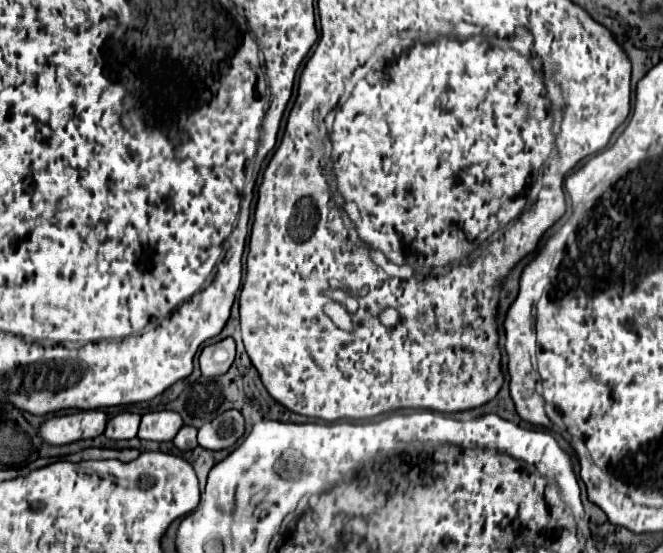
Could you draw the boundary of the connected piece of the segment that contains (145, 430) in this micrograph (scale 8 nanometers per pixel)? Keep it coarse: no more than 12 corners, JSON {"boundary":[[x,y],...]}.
{"boundary":[[173,410],[141,418],[139,438],[171,442],[183,420]]}

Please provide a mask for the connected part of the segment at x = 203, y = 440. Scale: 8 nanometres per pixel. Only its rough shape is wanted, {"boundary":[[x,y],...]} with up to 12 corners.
{"boundary":[[227,410],[199,428],[199,446],[231,448],[243,436],[241,412]]}

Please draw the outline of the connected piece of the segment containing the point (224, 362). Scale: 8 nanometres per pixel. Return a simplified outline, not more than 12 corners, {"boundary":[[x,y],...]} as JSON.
{"boundary":[[233,338],[209,344],[199,356],[201,374],[223,376],[235,360]]}

